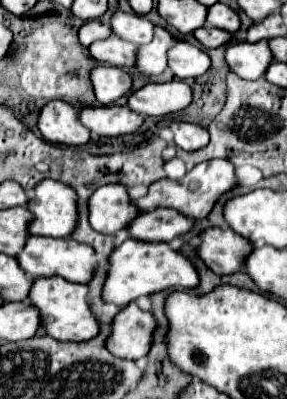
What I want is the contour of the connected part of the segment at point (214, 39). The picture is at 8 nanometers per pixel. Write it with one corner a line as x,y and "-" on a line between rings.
204,26
204,28
198,28
194,32
196,40
204,46
204,48
218,48
222,44
228,44
232,40
232,34
226,32
226,30
220,30
220,28
212,28
212,26

